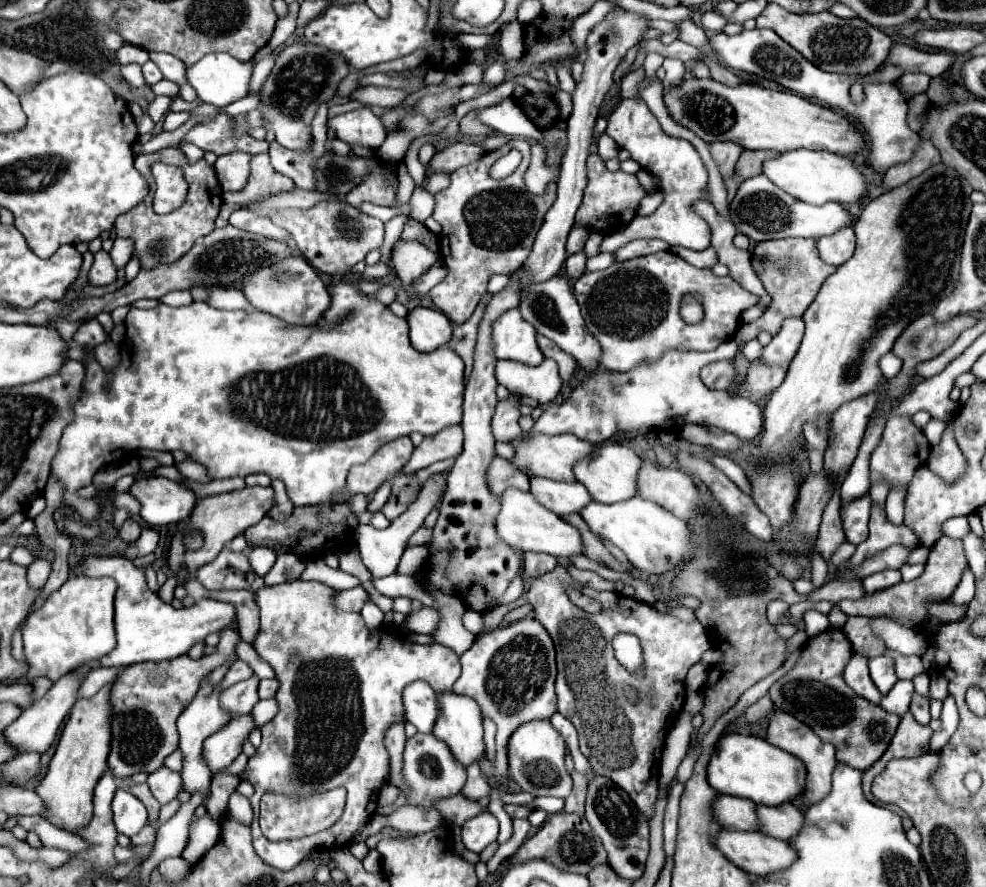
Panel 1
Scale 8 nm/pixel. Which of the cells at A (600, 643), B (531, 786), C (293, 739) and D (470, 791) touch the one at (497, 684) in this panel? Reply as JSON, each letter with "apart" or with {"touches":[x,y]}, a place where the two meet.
{"A":{"touches":[554,657]},"B":{"touches":[511,735]},"C":{"touches":[459,675]},"D":{"touches":[482,770]}}

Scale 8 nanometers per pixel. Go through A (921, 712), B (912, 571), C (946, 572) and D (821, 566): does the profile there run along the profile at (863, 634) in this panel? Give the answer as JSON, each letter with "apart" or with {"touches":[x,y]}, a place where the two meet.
{"A":"apart","B":"apart","C":{"touches":[859,615]},"D":"apart"}

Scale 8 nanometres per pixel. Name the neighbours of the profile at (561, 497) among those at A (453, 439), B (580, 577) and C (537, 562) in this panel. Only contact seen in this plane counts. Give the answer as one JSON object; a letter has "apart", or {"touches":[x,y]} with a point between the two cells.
{"A":"apart","B":"apart","C":"apart"}

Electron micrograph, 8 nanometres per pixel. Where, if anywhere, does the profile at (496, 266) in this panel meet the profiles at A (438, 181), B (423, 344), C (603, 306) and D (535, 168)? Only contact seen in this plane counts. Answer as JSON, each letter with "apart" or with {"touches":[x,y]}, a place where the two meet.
{"A":{"touches":[446,186]},"B":{"touches":[445,316]},"C":"apart","D":{"touches":[526,170]}}

